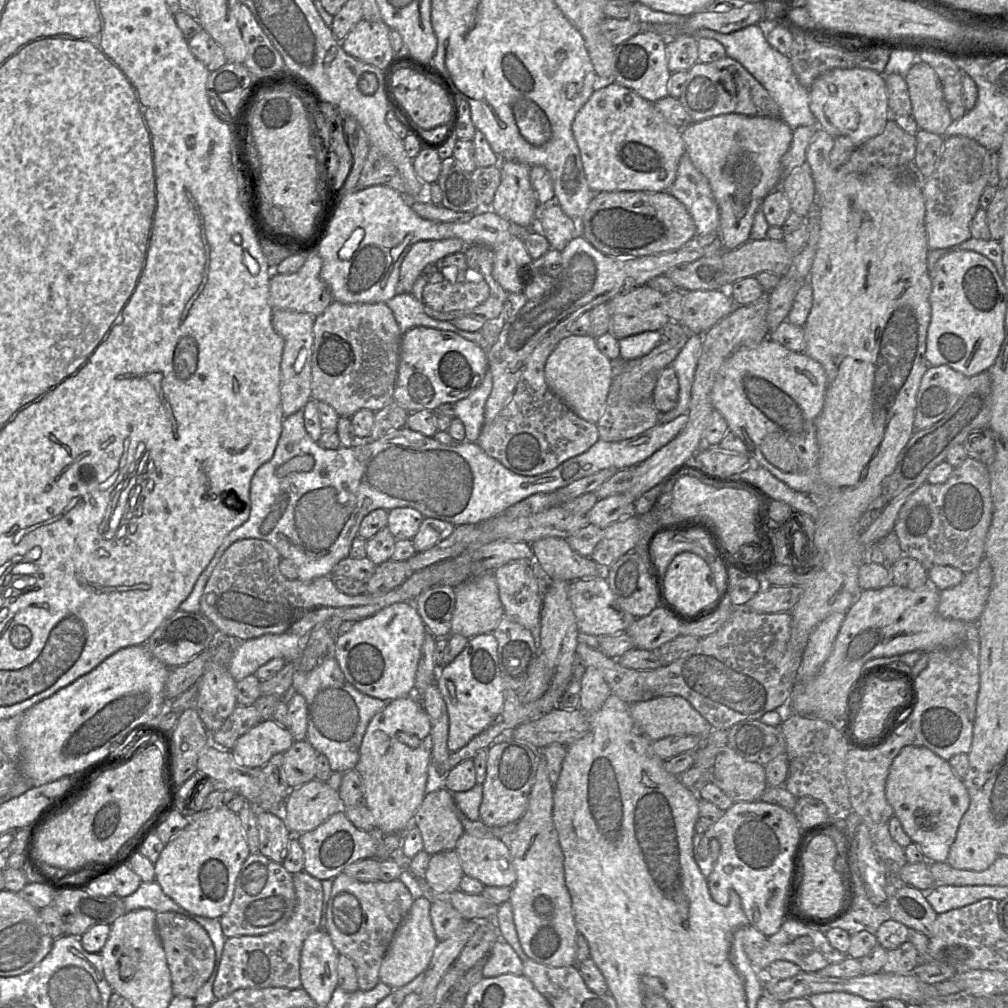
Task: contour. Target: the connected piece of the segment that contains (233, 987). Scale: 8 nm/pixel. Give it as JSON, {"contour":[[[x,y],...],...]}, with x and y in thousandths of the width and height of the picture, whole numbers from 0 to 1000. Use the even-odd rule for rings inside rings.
{"contour":[[[303,864],[291,867],[291,877],[294,899],[290,909],[280,920],[260,928],[224,931],[211,975],[211,985],[215,992],[241,980],[299,979],[299,942],[305,929],[317,921],[320,880],[316,872]]]}

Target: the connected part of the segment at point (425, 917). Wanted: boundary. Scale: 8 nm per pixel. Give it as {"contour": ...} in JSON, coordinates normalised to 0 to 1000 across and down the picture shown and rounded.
{"contour":[[[422,890],[410,894],[405,908],[394,922],[380,950],[376,964],[377,973],[390,981],[396,981],[407,975],[417,965],[422,964],[427,956],[436,936],[428,915],[428,897],[429,895]]]}

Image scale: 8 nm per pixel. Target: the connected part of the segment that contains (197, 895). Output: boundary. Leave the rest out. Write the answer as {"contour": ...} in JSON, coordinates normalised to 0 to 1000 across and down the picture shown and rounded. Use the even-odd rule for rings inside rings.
{"contour":[[[225,800],[200,804],[187,812],[188,817],[164,837],[153,856],[154,874],[162,885],[184,903],[218,912],[230,895],[234,873],[248,848],[238,811]]]}

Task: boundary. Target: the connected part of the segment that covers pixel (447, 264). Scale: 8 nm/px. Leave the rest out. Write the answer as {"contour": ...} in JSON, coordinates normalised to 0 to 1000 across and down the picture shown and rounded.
{"contour":[[[460,249],[441,254],[432,262],[439,278],[425,280],[420,287],[422,300],[432,309],[467,307],[484,297],[485,284],[476,271],[464,266]]]}

